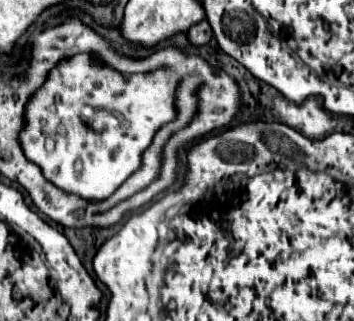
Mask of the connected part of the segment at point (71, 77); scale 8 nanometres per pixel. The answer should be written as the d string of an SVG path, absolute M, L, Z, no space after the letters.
M76 55L62 61L46 79L46 83L36 91L36 95L26 105L26 125L20 133L20 143L24 155L34 161L46 179L56 187L76 193L84 199L104 199L124 183L132 171L140 167L142 151L152 143L154 133L166 121L176 117L174 111L174 89L178 85L178 75L172 71L154 71L146 75L122 75L114 69L104 67L90 55Z

